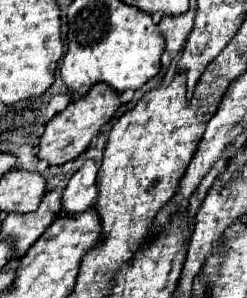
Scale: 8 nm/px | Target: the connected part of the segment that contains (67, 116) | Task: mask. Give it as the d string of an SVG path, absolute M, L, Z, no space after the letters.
M103 83L93 85L85 97L71 101L61 113L57 113L45 125L45 133L41 135L39 141L39 159L45 159L49 165L65 165L67 161L77 159L101 133L101 127L117 113L119 107L121 107L121 99L115 93L115 89Z

